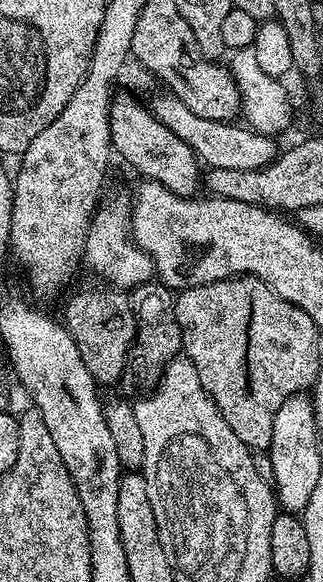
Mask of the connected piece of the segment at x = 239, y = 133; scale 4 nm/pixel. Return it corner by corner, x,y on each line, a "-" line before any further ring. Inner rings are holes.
159,93
152,101
149,108
153,116
173,135
177,135
186,145
195,152
204,166
210,168
233,168
237,171
265,168
277,156
276,143
270,136
257,133
246,124
231,125
230,120
214,121
201,113
194,113
190,104
171,93

